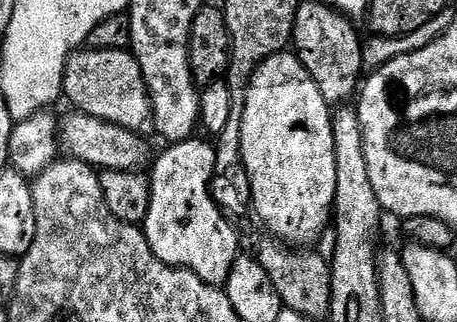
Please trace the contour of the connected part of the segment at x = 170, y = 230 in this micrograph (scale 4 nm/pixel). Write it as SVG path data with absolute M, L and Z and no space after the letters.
M190 139L170 144L166 153L161 153L158 157L156 154L151 165L151 170L153 169L153 173L151 172L151 207L143 222L143 232L149 240L151 251L163 263L189 269L207 284L221 287L228 282L231 267L239 255L237 233L229 226L222 206L214 201L211 192L211 182L214 180L217 167L217 150L210 142L208 145L205 141L197 140Z

